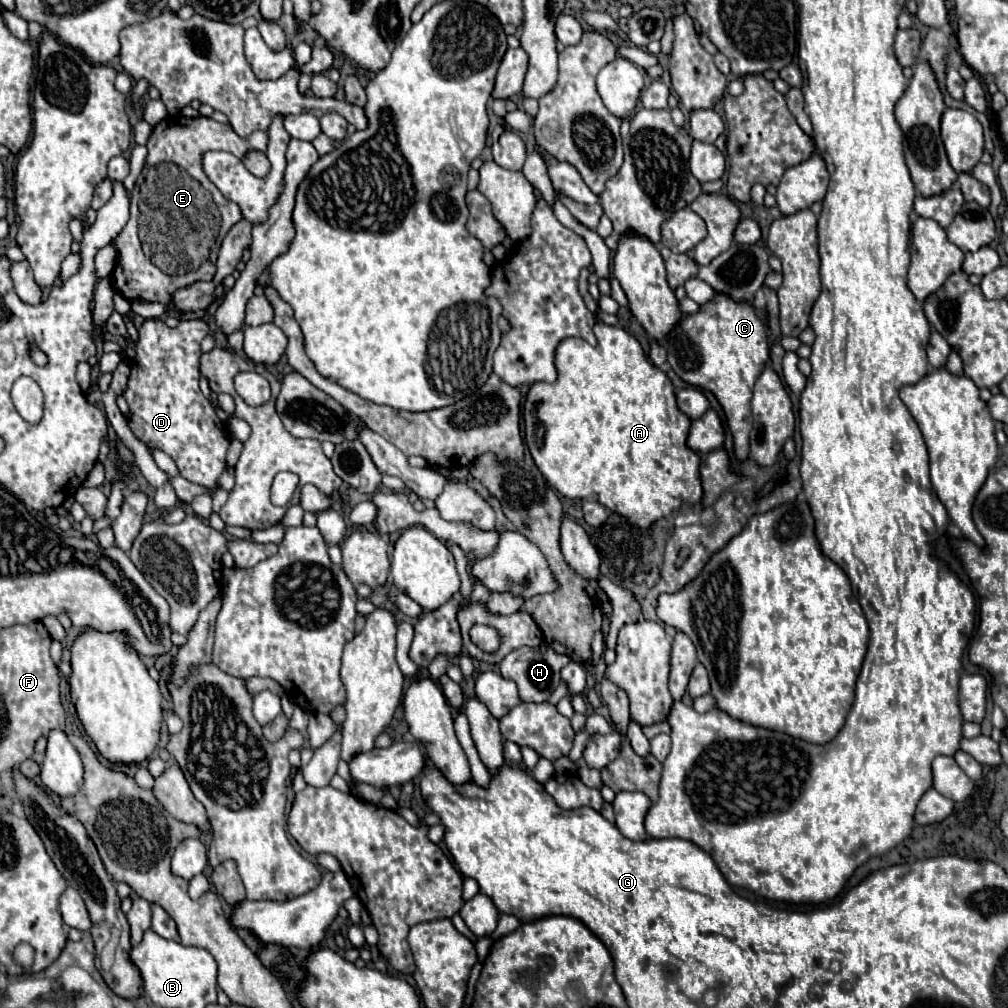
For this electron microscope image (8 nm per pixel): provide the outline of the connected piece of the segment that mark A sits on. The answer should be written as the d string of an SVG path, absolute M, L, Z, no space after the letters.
M597 322L595 324L595 336L597 336L597 346L589 346L585 340L579 338L567 338L557 346L555 352L555 366L559 372L559 378L555 384L533 384L527 392L525 404L523 404L523 420L525 420L525 430L527 430L527 446L529 452L539 468L539 472L545 476L545 480L557 488L563 496L567 498L591 498L597 500L599 504L603 504L607 510L621 514L623 518L627 518L631 524L637 524L639 528L649 528L653 522L657 522L659 518L671 516L675 510L679 510L681 506L697 506L703 500L703 486L701 486L701 476L699 476L699 466L701 466L701 458L695 450L691 450L687 446L687 434L691 428L691 420L677 408L677 400L675 400L675 392L673 392L673 384L667 378L667 374L663 370L659 370L655 364L651 364L651 360L645 356L641 344L627 334L623 328L619 326L607 326L605 322Z

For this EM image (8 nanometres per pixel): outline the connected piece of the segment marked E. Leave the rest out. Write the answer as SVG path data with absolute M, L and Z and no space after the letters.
M167 116L153 128L147 148L149 148L149 154L145 160L145 168L143 168L139 180L135 182L135 190L133 190L133 198L131 198L133 216L127 222L125 230L113 240L117 260L115 260L115 268L111 272L111 284L129 302L143 300L143 302L169 304L173 300L173 294L179 288L185 288L185 286L191 286L191 284L203 282L203 280L213 280L215 258L221 248L221 238L227 234L227 230L223 230L223 226L233 226L239 220L239 206L235 202L229 202L227 198L219 196L219 192L215 192L215 190L209 192L207 186L215 186L215 184L211 184L207 174L203 172L203 164L201 164L203 154L209 150L231 150L231 154L243 156L249 148L265 152L267 132L259 130L259 132L253 132L249 138L241 140L229 124L219 124L205 116L197 116L197 118Z

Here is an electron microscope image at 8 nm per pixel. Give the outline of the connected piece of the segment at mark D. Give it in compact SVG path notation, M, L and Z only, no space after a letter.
M157 318L145 320L139 326L139 342L123 396L129 404L125 418L133 426L135 436L143 440L149 450L159 448L169 454L183 478L215 490L219 476L227 468L225 454L231 436L199 388L201 340L207 332L209 326L203 320L181 320L175 328L169 328Z

